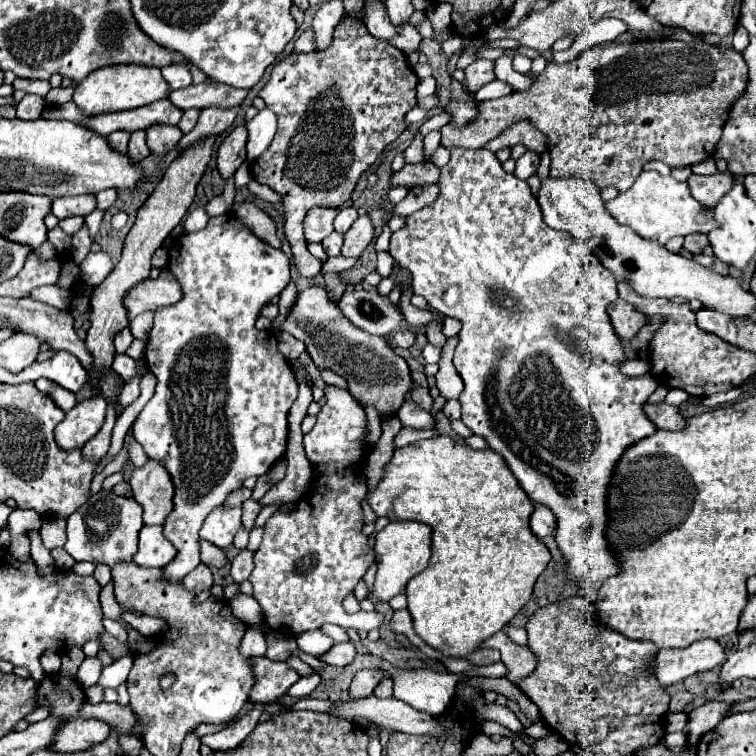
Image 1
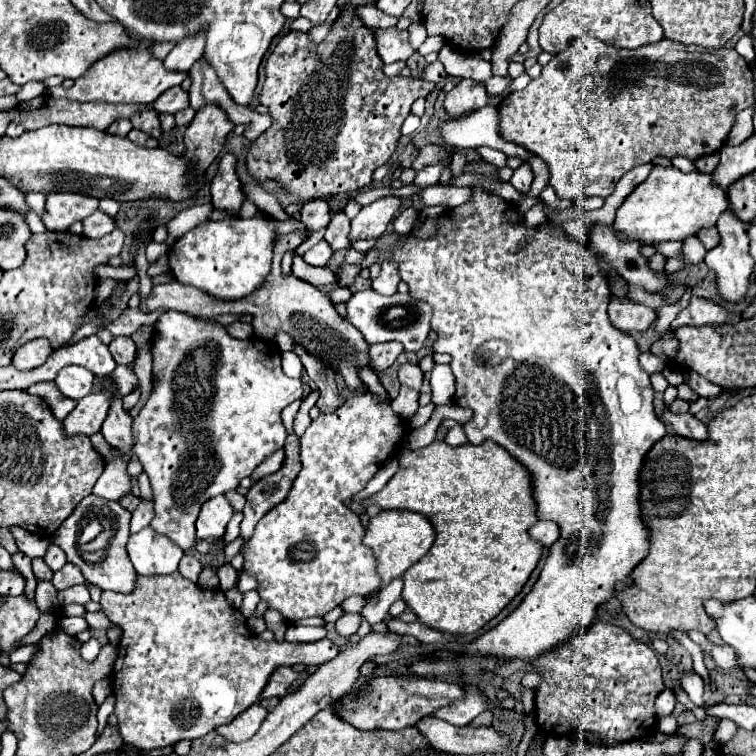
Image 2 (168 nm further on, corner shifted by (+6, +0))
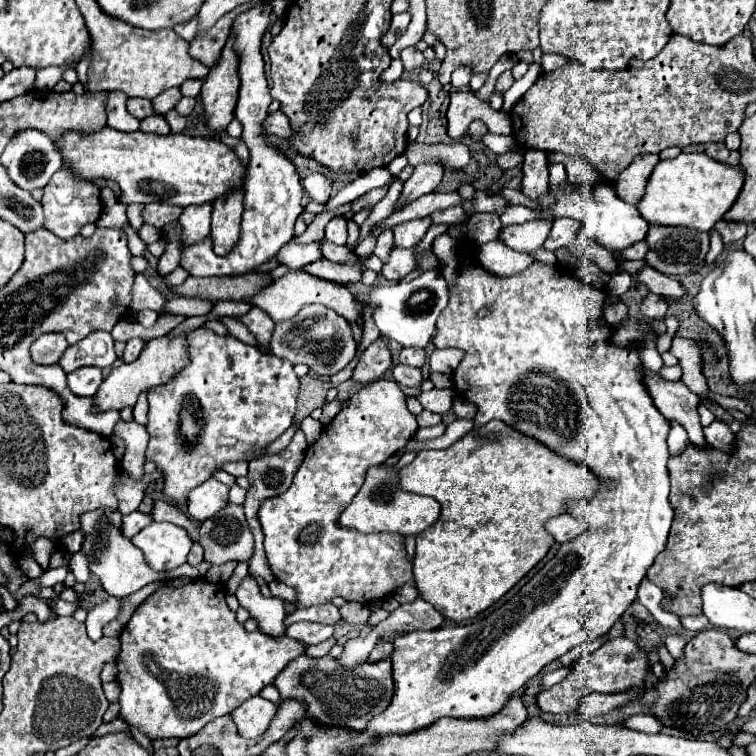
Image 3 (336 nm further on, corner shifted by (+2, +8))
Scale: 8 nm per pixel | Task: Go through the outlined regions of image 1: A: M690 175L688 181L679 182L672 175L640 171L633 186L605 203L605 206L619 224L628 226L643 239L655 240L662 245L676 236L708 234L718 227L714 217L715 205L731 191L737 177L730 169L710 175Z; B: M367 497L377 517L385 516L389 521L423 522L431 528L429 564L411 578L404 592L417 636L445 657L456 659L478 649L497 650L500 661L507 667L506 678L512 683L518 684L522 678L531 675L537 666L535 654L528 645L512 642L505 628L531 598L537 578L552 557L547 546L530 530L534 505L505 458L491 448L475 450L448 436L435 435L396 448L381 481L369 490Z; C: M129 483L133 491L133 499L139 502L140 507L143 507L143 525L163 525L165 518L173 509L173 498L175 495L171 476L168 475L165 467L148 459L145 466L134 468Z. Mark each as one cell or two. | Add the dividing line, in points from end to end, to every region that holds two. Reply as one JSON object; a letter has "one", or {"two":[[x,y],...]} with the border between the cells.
{"A":{"two":[[688,181],[690,193],[698,201],[713,207]]},"B":{"two":[[504,629],[502,628],[485,637],[478,645],[478,648]]},"C":"one"}

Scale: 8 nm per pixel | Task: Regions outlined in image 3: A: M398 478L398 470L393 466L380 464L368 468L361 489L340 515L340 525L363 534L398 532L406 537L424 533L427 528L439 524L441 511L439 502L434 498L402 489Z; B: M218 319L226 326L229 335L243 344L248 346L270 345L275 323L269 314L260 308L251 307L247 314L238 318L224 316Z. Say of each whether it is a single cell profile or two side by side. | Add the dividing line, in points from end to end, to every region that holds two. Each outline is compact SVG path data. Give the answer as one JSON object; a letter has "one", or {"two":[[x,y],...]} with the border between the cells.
{"A":"one","B":{"two":[[237,319],[249,330],[258,344]]}}

